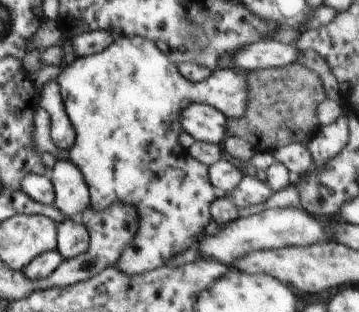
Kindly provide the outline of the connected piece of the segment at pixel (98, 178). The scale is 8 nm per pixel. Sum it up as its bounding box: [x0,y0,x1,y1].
[33,35,250,276]

